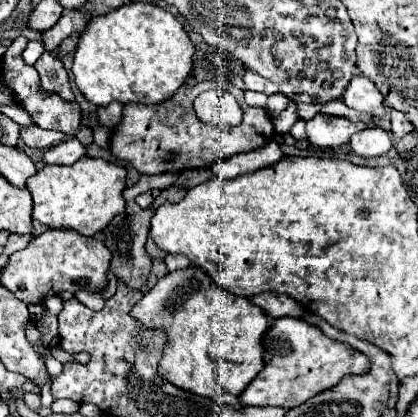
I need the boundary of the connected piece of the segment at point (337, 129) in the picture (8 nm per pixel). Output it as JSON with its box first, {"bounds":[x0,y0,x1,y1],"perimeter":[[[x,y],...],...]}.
{"bounds":[307,115,365,147],"perimeter":[[[315,115],[307,121],[307,139],[317,147],[339,147],[349,143],[351,135],[365,127],[365,123],[353,123],[343,117]]]}

